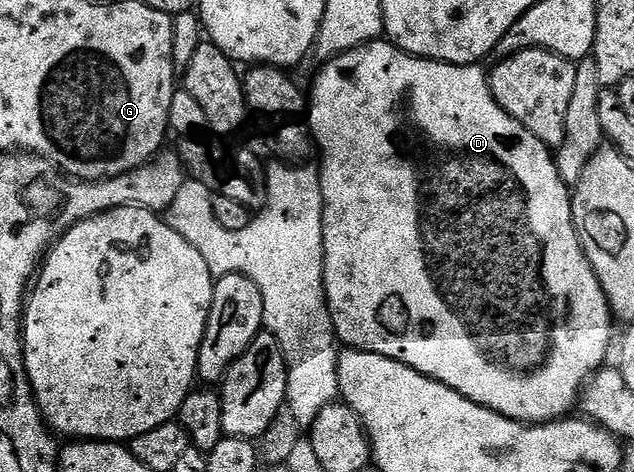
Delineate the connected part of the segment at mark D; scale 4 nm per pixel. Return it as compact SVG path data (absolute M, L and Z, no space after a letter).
M378 39L378 40L376 40L376 41L371 41L371 42L369 42L369 44L368 44L368 45L360 45L360 46L359 46L359 47L355 47L355 48L354 48L354 49L352 49L352 50L351 50L351 51L347 51L347 52L346 52L346 53L342 53L342 54L341 54L341 56L340 56L340 57L334 57L334 58L332 58L332 59L329 59L329 60L326 60L326 61L325 61L325 62L324 62L324 64L322 64L322 65L325 65L325 66L323 66L323 67L322 67L322 69L321 69L321 70L319 70L319 71L318 71L318 73L317 73L317 78L315 78L315 79L314 79L314 81L313 81L313 90L311 90L311 91L310 91L310 90L308 90L308 93L307 93L307 116L308 116L308 118L309 118L309 132L310 132L310 134L311 134L311 137L312 137L312 140L313 140L313 141L314 141L314 142L315 142L315 149L316 149L316 152L317 152L317 149L318 149L318 151L319 151L319 152L321 152L321 165L320 165L320 164L319 164L319 172L320 172L320 175L321 175L321 194L322 194L322 195L323 195L323 203L324 203L324 204L325 204L325 210L324 210L324 211L323 211L323 247L324 247L324 248L325 248L325 303L326 303L326 305L328 305L328 306L329 306L329 314L330 314L330 315L331 315L331 319L332 319L332 320L333 320L333 330L335 330L335 332L337 332L337 340L338 340L338 342L340 342L340 344L341 344L341 345L342 345L342 346L345 346L345 347L348 347L348 348L351 348L351 349L364 349L364 350L365 350L365 352L367 352L367 353L378 353L378 354L379 354L379 355L383 355L383 356L384 356L384 357L390 357L390 358L391 358L391 359L395 359L395 360L396 360L396 361L398 361L398 362L399 362L399 363L403 363L403 364L404 364L404 365L410 365L410 367L412 367L412 368L413 368L413 369L414 369L414 370L415 370L415 371L419 371L419 372L420 372L420 373L422 373L422 374L423 374L423 375L427 375L427 376L428 376L428 377L430 377L430 378L431 378L431 379L435 379L435 380L436 380L436 381L442 381L442 382L443 382L443 384L444 384L444 385L446 385L446 386L447 386L447 387L451 387L451 388L452 388L452 389L454 389L454 390L455 390L455 391L459 391L459 395L463 395L463 396L464 396L464 397L466 397L466 398L467 398L467 399L471 399L471 403L479 403L479 404L480 404L480 405L482 405L482 406L483 406L483 407L487 407L487 408L488 408L488 409L490 409L490 410L491 410L491 411L495 411L495 412L496 412L496 413L498 413L498 414L499 414L499 415L503 415L503 416L504 416L504 417L506 417L506 418L507 418L507 419L515 419L515 420L516 420L516 421L522 421L522 422L523 422L523 423L524 423L524 424L525 424L525 425L546 425L546 423L547 423L547 422L548 422L548 421L560 421L560 420L562 420L562 419L565 419L565 418L568 418L568 417L569 417L569 416L570 416L570 414L572 414L572 413L569 413L569 412L571 412L571 411L572 411L572 409L574 409L574 410L576 410L576 409L577 409L577 408L578 408L578 405L579 405L579 390L580 390L580 389L581 389L581 388L582 388L582 386L584 386L584 384L585 384L585 382L586 382L586 381L588 381L588 380L589 380L589 378L590 378L590 377L592 377L592 376L593 376L593 374L594 374L594 373L596 373L596 372L597 372L597 370L598 370L598 369L600 369L600 368L602 368L602 366L604 366L604 365L605 365L605 364L606 364L606 361L605 361L605 356L607 356L607 355L608 355L608 353L609 353L609 344L611 344L611 343L612 343L612 341L613 341L613 325L614 325L614 326L615 326L615 318L614 318L614 316L613 316L613 314L612 314L612 312L611 312L611 310L610 310L610 307L609 307L609 300L607 300L607 299L606 299L606 298L605 298L605 292L604 292L604 291L603 291L603 287L602 287L602 286L601 286L601 284L600 284L600 283L599 283L599 279L598 279L598 278L597 278L597 276L596 276L596 275L595 275L595 271L594 271L594 270L593 270L593 268L592 268L592 267L591 267L591 263L590 263L590 262L589 262L589 260L588 260L588 259L587 259L587 255L586 255L586 254L585 254L585 249L584 249L584 248L583 248L583 246L581 246L581 240L580 240L580 239L579 239L579 235L578 235L578 234L577 234L577 228L576 228L576 227L575 227L575 223L574 223L574 222L573 222L573 199L572 199L572 196L571 196L571 189L570 189L570 186L568 186L568 185L566 185L566 183L565 183L565 181L564 181L564 179L562 179L562 177L561 177L561 176L560 176L560 175L559 175L559 171L558 171L558 170L557 170L557 163L556 163L556 160L555 160L555 157L554 157L554 154L553 154L553 153L552 153L552 152L551 152L551 149L550 149L550 146L547 146L547 145L544 145L544 143L543 143L543 142L542 142L542 141L540 141L540 140L539 140L539 139L535 139L535 138L534 138L534 137L533 137L533 136L532 136L532 135L531 135L531 131L527 131L527 127L523 127L523 123L519 123L519 122L518 122L518 121L516 121L516 120L515 120L515 119L511 119L511 115L507 115L507 111L503 111L503 107L499 107L499 103L495 103L495 97L494 97L494 96L493 96L493 95L491 95L491 87L490 87L490 86L489 86L489 73L488 73L488 72L486 72L486 70L484 70L484 71L483 71L483 70L481 70L481 68L482 68L482 66L481 66L481 65L480 65L480 64L476 64L476 65L448 65L448 64L447 64L447 63L443 63L443 62L442 62L442 61L428 61L428 59L426 59L426 58L425 58L425 57L412 57L412 55L411 55L411 54L410 54L410 53L404 53L404 52L403 52L403 51L402 51L402 49L398 49L398 48L397 48L397 46L396 46L396 45L394 45L394 44L393 44L393 42L392 42L392 41L390 41L390 40L388 40L388 39Z

